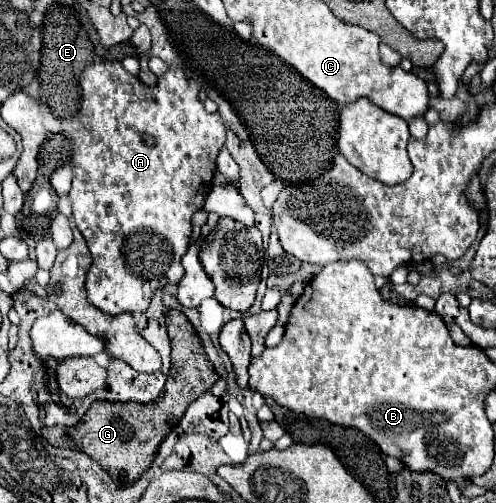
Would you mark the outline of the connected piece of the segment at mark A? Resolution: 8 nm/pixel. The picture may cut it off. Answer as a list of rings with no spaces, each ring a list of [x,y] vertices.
[[[96,60],[92,66],[88,66],[82,76],[80,76],[80,90],[82,90],[82,100],[80,100],[80,110],[78,114],[70,116],[70,118],[58,118],[58,134],[64,134],[70,140],[72,152],[70,152],[70,164],[74,166],[74,180],[72,180],[72,214],[74,214],[74,222],[78,226],[78,230],[82,232],[82,236],[86,238],[88,250],[92,254],[92,266],[88,268],[86,274],[86,292],[88,292],[88,302],[92,306],[96,306],[98,310],[118,316],[124,312],[136,314],[146,310],[146,306],[150,306],[150,298],[156,290],[164,288],[166,284],[176,284],[182,280],[182,256],[188,250],[190,244],[190,232],[192,232],[192,214],[196,210],[202,208],[206,194],[210,192],[210,184],[212,184],[212,174],[216,170],[216,156],[220,152],[220,148],[224,146],[226,140],[226,130],[222,124],[222,118],[218,114],[208,114],[202,106],[202,102],[198,100],[198,86],[196,82],[192,82],[184,70],[172,66],[158,82],[158,86],[148,88],[144,86],[136,76],[132,76],[130,72],[124,70],[124,66],[120,62],[110,62],[110,60]]]

